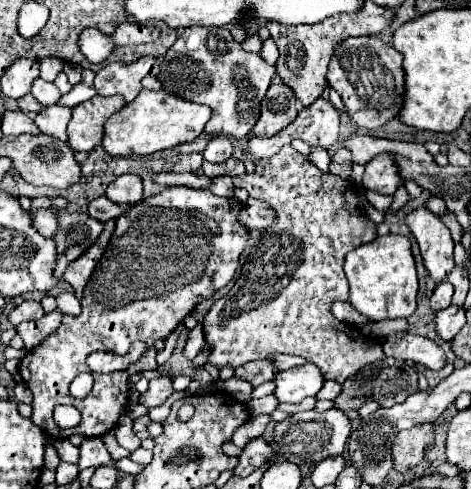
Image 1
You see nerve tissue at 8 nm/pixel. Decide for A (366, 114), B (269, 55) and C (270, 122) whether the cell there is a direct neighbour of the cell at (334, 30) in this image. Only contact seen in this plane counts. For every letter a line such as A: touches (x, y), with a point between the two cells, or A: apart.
A: touches (340, 43)
B: touches (277, 49)
C: touches (291, 89)

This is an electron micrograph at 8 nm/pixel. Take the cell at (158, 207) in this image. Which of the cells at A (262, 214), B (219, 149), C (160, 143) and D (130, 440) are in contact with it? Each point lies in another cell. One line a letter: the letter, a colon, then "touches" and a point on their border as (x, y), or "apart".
A: touches (239, 223)
B: apart
C: apart
D: touches (118, 421)

